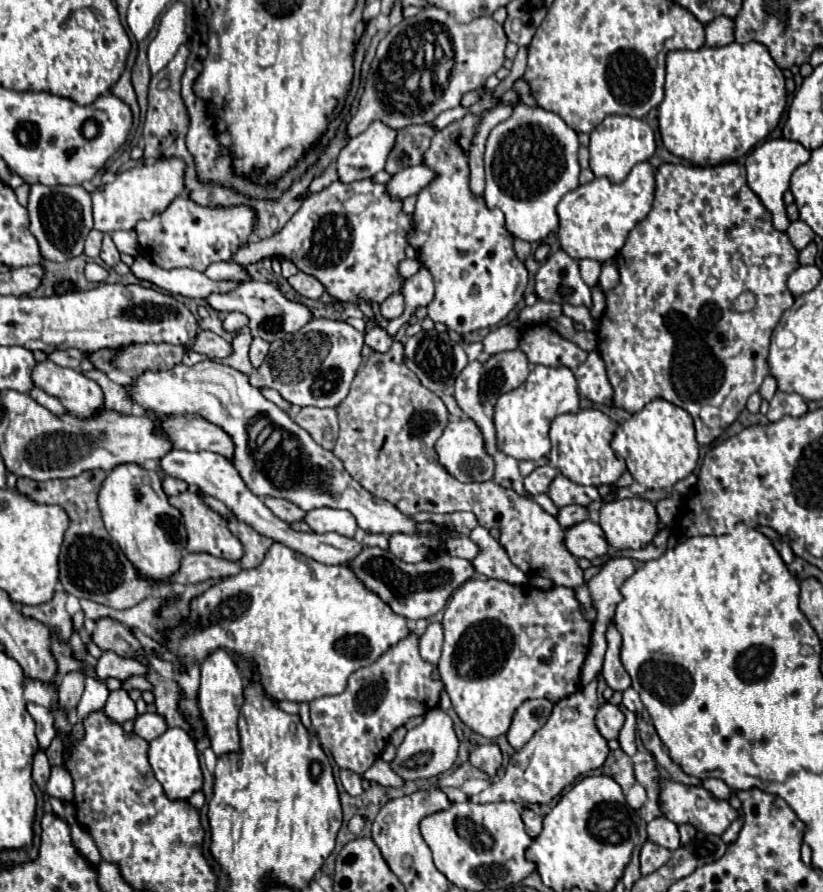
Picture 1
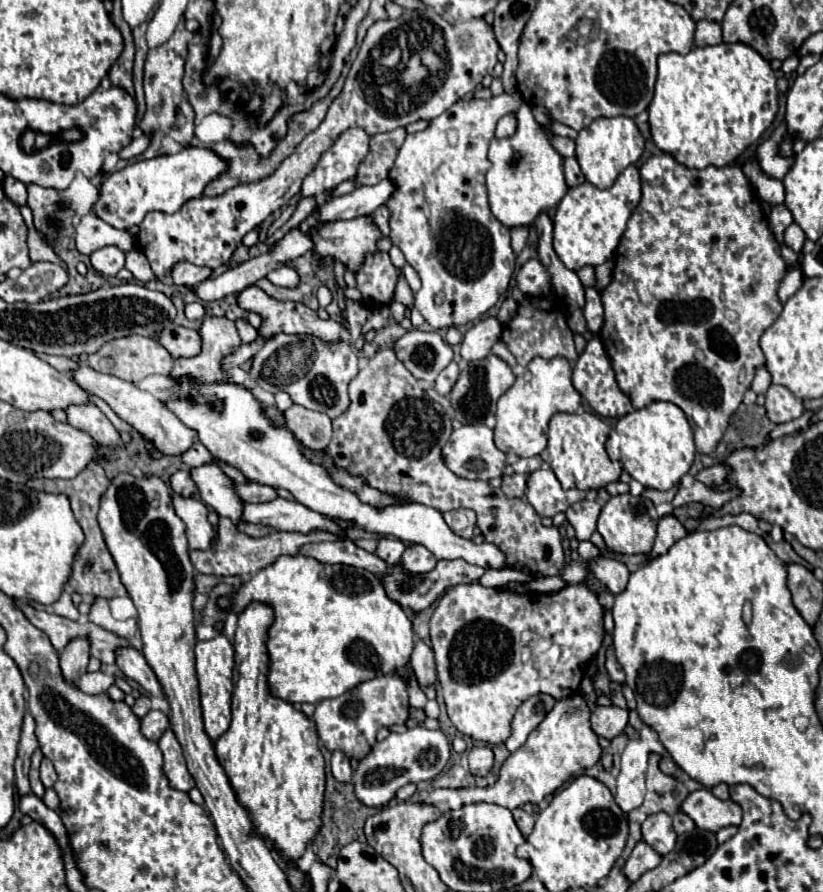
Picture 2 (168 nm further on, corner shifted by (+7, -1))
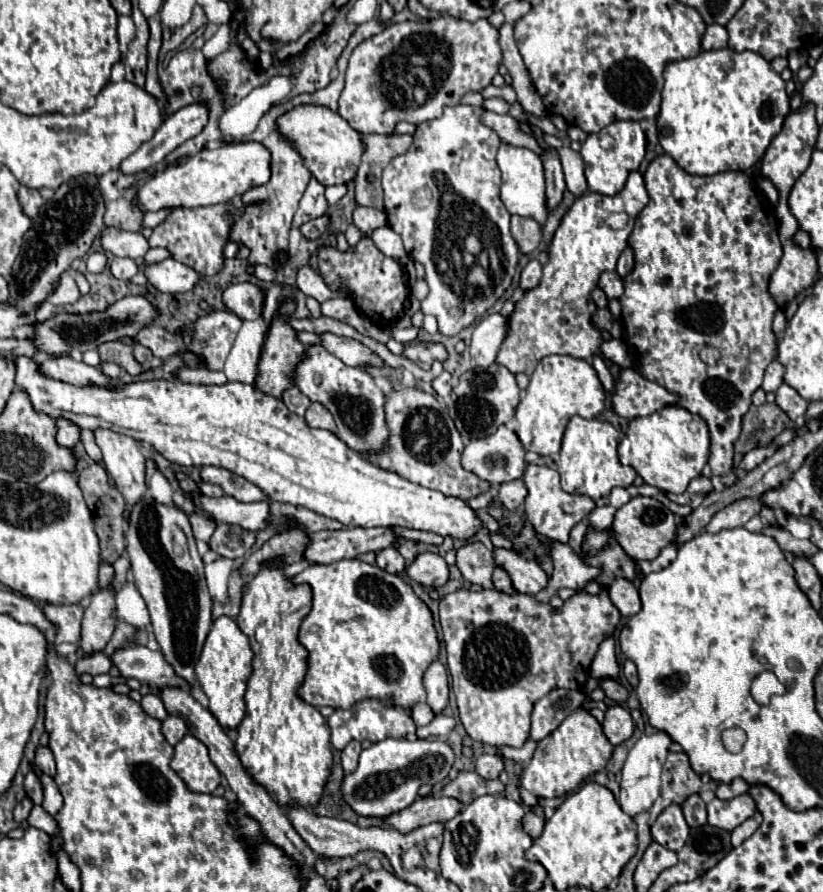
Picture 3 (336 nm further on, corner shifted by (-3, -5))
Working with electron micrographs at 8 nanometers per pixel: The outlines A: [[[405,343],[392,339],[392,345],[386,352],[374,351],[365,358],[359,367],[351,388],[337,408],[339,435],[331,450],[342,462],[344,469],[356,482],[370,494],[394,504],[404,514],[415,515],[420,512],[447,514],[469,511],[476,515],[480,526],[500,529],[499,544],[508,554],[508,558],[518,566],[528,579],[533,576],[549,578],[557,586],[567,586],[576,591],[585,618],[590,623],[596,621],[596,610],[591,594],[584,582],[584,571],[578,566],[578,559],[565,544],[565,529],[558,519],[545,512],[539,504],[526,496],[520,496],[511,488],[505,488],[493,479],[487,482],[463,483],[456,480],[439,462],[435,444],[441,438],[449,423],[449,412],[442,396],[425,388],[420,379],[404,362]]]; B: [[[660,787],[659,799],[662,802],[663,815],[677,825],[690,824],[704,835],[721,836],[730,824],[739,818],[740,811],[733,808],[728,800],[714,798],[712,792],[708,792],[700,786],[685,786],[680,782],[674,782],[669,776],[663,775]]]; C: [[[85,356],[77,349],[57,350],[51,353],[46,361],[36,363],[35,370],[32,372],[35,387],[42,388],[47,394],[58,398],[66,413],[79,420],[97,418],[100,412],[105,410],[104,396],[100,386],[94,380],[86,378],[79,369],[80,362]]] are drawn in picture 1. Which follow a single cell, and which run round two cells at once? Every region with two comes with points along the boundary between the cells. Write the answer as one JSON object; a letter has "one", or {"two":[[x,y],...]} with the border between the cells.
{"A":"one","B":"one","C":{"two":[[49,359],[51,358],[58,365],[78,369]]}}

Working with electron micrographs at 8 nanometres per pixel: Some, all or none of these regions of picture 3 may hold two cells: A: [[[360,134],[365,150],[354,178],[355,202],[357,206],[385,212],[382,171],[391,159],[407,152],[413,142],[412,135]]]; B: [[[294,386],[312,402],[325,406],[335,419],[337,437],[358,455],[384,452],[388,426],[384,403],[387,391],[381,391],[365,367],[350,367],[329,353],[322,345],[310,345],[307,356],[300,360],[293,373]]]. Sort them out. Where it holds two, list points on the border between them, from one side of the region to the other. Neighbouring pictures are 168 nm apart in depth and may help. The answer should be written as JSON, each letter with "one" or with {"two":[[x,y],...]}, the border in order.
{"A":"one","B":"one"}

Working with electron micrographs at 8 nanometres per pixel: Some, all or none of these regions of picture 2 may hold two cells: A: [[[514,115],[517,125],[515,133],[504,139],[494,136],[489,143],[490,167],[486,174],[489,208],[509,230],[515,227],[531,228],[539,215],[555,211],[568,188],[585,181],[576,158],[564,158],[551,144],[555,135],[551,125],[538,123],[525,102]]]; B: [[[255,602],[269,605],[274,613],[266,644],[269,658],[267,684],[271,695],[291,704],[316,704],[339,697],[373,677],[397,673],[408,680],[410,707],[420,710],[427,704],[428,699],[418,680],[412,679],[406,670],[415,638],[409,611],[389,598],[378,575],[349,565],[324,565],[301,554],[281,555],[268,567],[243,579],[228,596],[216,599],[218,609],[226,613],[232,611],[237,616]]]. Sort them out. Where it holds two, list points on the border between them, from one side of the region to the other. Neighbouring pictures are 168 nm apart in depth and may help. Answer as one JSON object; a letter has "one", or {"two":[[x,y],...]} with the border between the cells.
{"A":{"two":[[564,158],[564,181],[568,187]]},"B":"one"}

